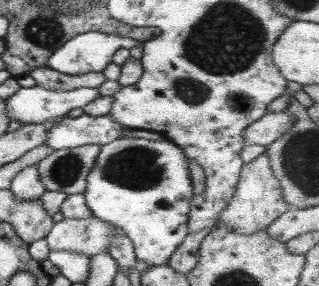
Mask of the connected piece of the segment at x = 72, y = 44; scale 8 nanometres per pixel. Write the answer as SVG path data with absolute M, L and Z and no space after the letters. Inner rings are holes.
M84 32L70 38L59 50L49 55L47 64L57 72L65 74L87 74L87 72L103 72L116 50L141 45L141 41L123 35Z

